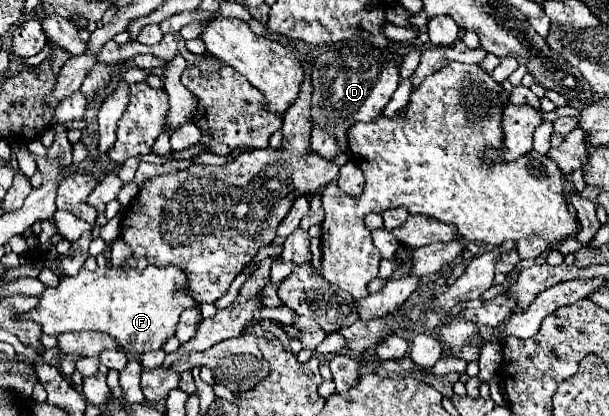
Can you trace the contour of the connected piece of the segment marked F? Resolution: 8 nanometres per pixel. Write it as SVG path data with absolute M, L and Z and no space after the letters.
M148 266L146 270L120 270L120 268L96 268L94 272L90 270L80 270L78 276L62 276L60 284L56 288L46 288L40 294L40 304L22 314L22 320L34 320L42 326L44 334L64 334L64 332L80 332L80 330L98 330L104 334L110 334L116 338L128 352L150 352L158 350L164 346L166 338L174 334L174 326L178 324L178 318L182 310L186 308L196 308L198 300L188 296L186 292L178 292L178 284L186 284L186 274L180 272L178 266Z

